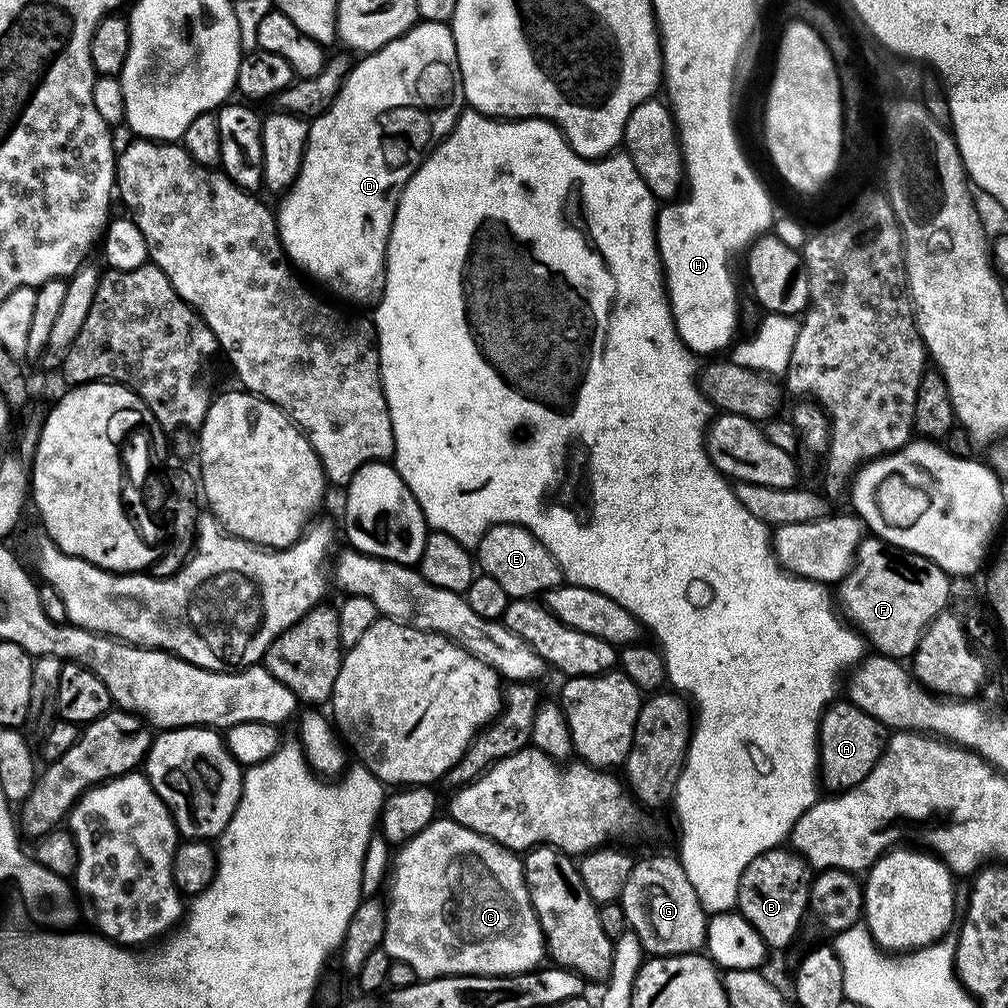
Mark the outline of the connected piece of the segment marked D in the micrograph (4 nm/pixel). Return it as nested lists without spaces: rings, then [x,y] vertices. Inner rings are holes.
[[[433,20],[417,22],[406,34],[391,40],[377,52],[367,53],[363,58],[351,65],[350,71],[340,85],[340,93],[334,98],[332,105],[311,121],[308,129],[308,145],[304,147],[304,157],[300,163],[300,172],[296,175],[291,188],[283,193],[280,209],[275,209],[276,228],[280,231],[280,244],[284,247],[284,255],[301,273],[309,272],[320,284],[325,284],[336,296],[344,300],[353,300],[356,304],[375,306],[384,295],[384,273],[388,267],[388,239],[392,233],[392,223],[396,217],[396,207],[408,179],[419,168],[421,159],[432,151],[434,145],[452,133],[456,119],[465,111],[464,87],[458,66],[458,50],[452,37],[452,29],[447,23],[439,24]]]

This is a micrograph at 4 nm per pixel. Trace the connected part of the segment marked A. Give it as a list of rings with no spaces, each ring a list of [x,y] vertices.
[[[833,702],[824,710],[820,720],[820,762],[818,765],[818,780],[828,787],[829,793],[846,792],[849,788],[858,786],[866,774],[876,765],[876,761],[884,754],[884,745],[888,743],[889,729],[884,727],[866,710],[851,702]]]

